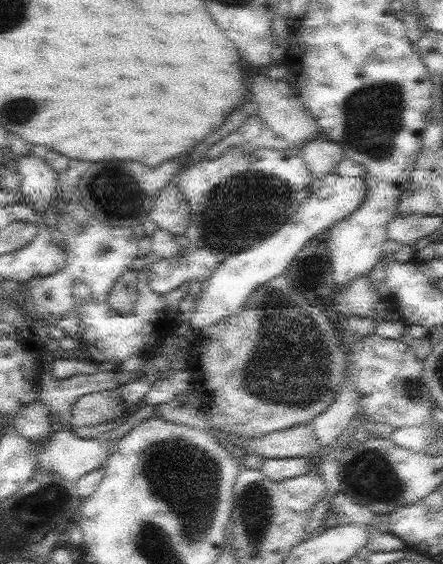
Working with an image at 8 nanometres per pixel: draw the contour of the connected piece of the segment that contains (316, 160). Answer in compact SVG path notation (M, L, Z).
M316 138L306 142L306 146L302 146L302 158L312 178L320 180L320 178L328 178L328 174L338 172L338 164L346 156L336 142L330 142L326 138Z

